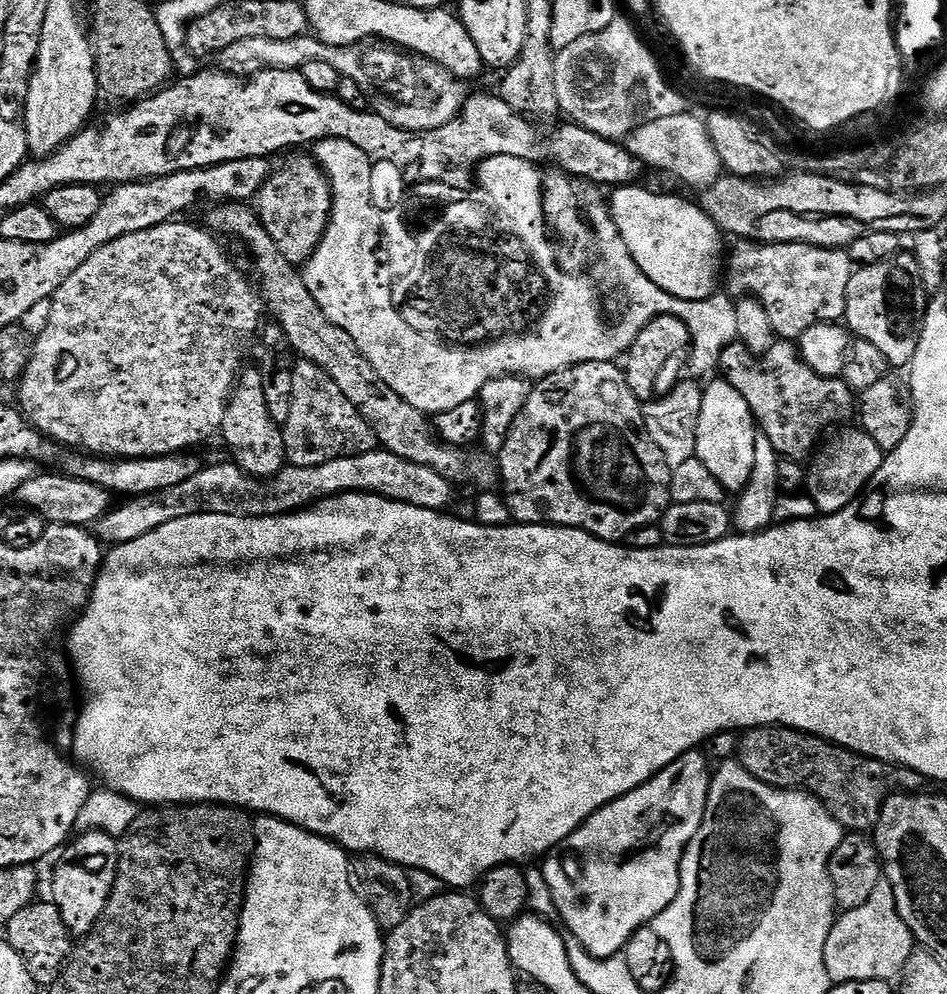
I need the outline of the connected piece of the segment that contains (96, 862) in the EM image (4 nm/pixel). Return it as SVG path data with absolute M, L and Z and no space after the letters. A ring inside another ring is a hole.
M88 830L80 835L59 853L60 865L52 876L52 896L50 896L58 914L62 914L62 922L66 922L68 931L76 938L87 936L102 918L116 881L120 857L117 837L108 836L99 830Z

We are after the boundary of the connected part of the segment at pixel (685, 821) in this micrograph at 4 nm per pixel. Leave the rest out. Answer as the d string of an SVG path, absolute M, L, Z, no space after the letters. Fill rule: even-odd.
M700 750L682 754L670 766L666 766L657 776L651 776L642 786L638 786L632 792L628 792L616 800L611 800L605 808L600 808L590 819L585 820L575 832L569 834L562 844L556 845L547 859L543 861L542 869L545 874L546 884L550 888L550 894L553 896L554 906L556 907L555 915L564 919L565 925L563 924L563 927L569 933L572 931L571 935L585 946L586 951L598 959L606 960L621 955L624 947L628 944L628 939L638 929L651 925L655 921L656 916L662 914L662 910L666 910L666 906L670 906L670 902L674 902L674 898L680 889L680 863L684 861L684 852L688 849L689 842L694 838L694 834L698 834L698 826L702 826L706 802L708 801L708 791L712 785L713 773L710 771L710 768L708 772L710 760L705 753L704 756L700 753Z

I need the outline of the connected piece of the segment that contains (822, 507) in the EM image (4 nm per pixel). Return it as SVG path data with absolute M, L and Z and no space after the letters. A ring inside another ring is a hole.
M862 430L855 431L844 432L841 436L834 437L832 441L829 439L811 461L812 468L810 464L810 471L806 476L806 492L815 504L817 513L837 512L850 506L850 502L854 502L868 487L874 474L878 474L882 466L886 454L880 449L878 442L874 442L874 438L870 438L870 434Z

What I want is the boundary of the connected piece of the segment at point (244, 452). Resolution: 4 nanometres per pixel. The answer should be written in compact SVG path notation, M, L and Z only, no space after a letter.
M248 366L241 371L232 396L228 400L228 413L220 427L228 448L232 451L231 459L248 476L271 478L286 466L288 455L284 445L282 425L270 418L270 409L266 407L266 394L262 390L262 374L259 367Z

